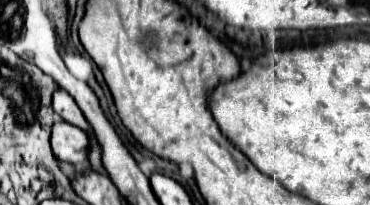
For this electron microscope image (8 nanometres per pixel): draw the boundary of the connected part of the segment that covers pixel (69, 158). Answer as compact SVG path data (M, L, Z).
M56 120L52 128L52 152L60 162L70 162L74 166L86 168L90 162L90 136L68 122Z

